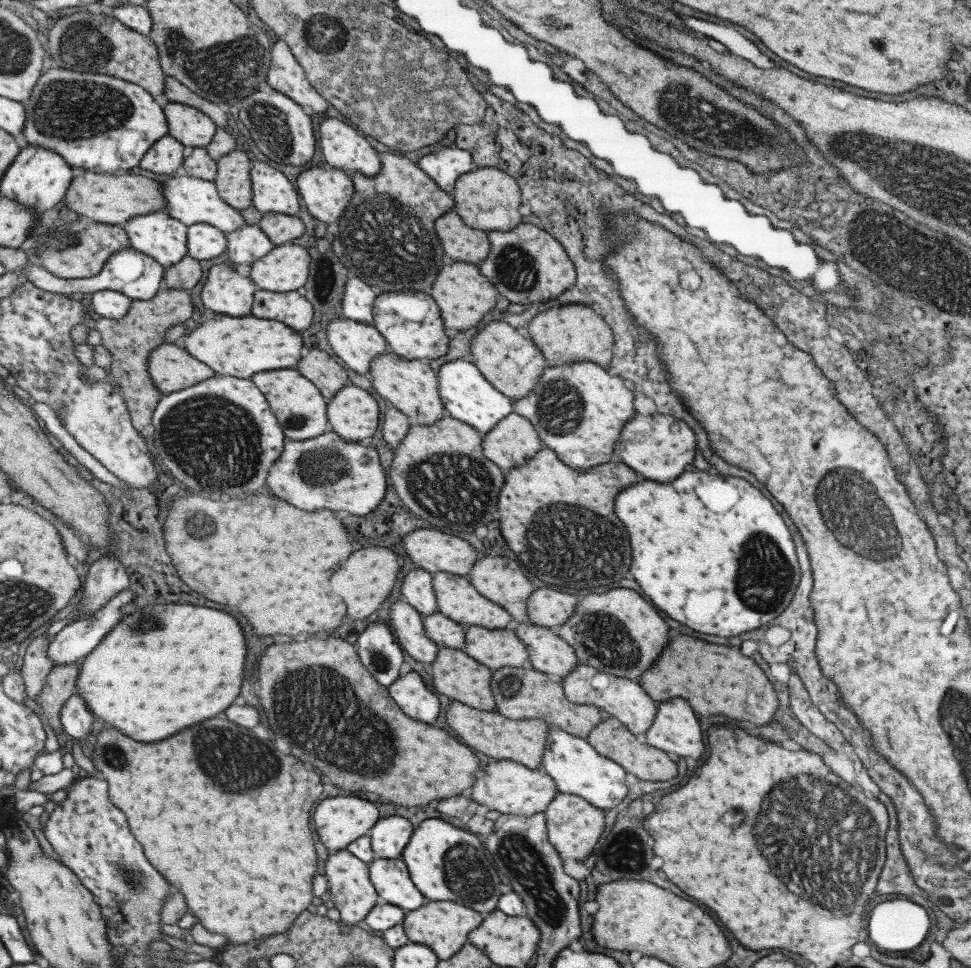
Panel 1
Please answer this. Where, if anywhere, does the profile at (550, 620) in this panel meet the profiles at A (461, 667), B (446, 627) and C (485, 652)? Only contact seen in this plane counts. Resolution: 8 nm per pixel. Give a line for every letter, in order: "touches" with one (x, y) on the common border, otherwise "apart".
A: apart
B: apart
C: apart

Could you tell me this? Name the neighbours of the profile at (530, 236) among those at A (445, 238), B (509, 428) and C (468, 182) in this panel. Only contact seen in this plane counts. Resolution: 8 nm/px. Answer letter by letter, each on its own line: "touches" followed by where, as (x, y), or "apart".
A: touches (487, 249)
B: apart
C: touches (504, 231)

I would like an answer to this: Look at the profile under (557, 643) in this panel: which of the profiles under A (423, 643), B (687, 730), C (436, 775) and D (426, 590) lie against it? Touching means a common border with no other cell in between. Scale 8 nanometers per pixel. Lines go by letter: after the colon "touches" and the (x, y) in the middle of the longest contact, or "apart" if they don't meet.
A: apart
B: apart
C: apart
D: apart

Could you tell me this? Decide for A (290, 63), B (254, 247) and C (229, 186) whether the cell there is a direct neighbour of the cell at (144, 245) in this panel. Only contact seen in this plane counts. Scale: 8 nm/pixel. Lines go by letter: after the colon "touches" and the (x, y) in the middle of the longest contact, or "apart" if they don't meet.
A: apart
B: apart
C: apart

